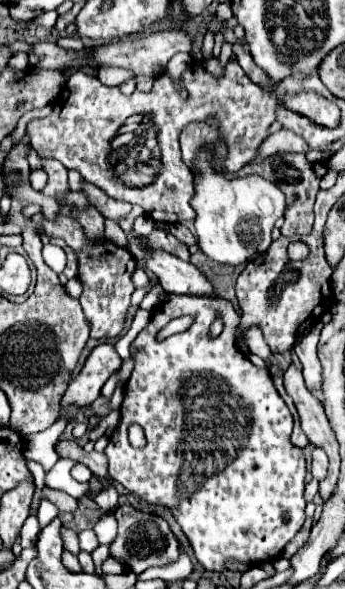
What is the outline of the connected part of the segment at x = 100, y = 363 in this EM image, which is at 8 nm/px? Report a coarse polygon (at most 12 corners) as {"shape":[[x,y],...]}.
{"shape":[[112,343],[96,345],[62,399],[78,409],[100,395],[102,385],[120,369]]}

